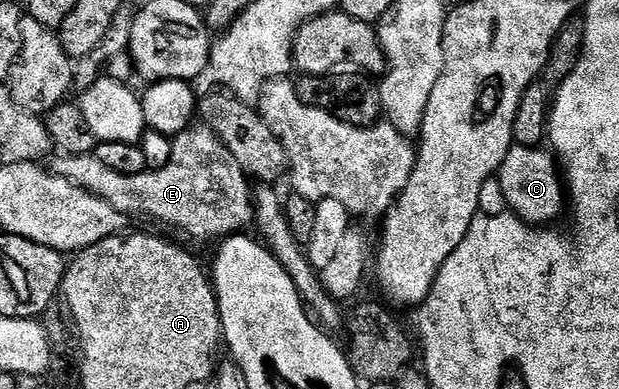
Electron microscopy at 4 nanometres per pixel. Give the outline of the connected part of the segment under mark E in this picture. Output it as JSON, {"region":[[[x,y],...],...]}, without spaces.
{"region":[[[190,126],[177,135],[172,144],[169,161],[162,168],[154,167],[139,174],[118,174],[115,170],[107,170],[95,154],[66,155],[61,158],[65,160],[55,161],[51,168],[72,184],[103,198],[127,218],[146,216],[149,220],[158,220],[169,228],[186,232],[193,240],[217,242],[248,229],[245,227],[254,223],[251,180],[239,162],[231,158],[221,139],[210,128]]]}

